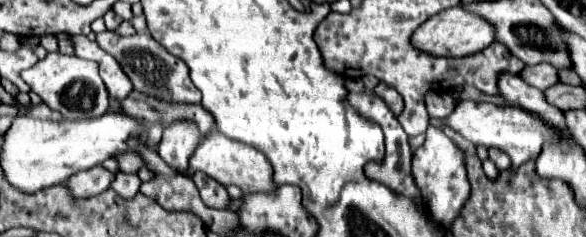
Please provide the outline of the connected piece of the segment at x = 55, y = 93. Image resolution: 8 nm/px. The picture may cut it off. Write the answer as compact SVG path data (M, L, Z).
M49 53L35 67L21 71L21 79L31 87L31 91L41 97L43 103L55 111L63 113L63 107L77 107L81 111L87 111L87 115L103 115L109 109L109 93L103 79L99 77L97 63L93 61L63 53Z

